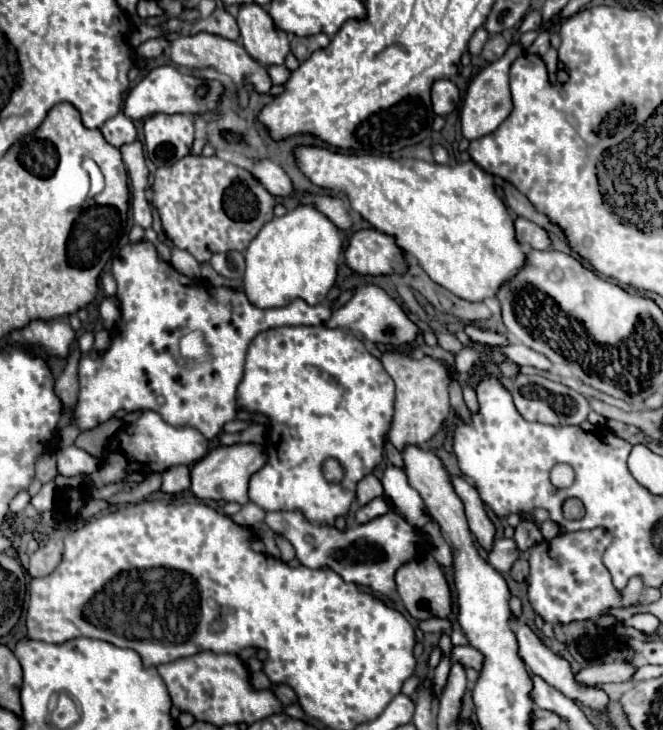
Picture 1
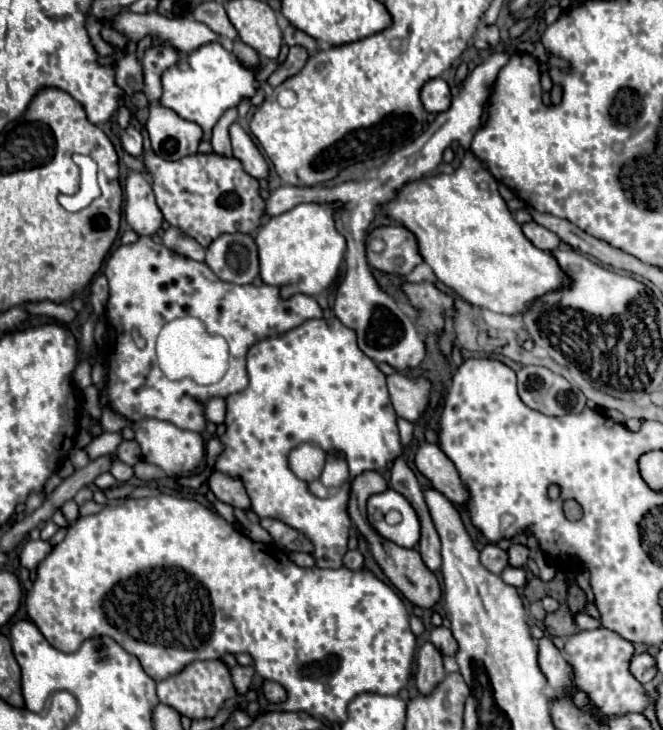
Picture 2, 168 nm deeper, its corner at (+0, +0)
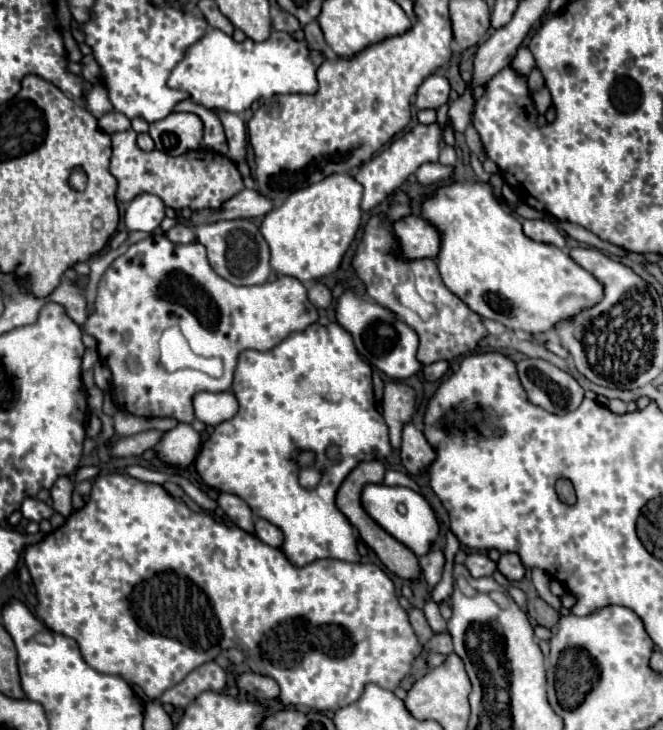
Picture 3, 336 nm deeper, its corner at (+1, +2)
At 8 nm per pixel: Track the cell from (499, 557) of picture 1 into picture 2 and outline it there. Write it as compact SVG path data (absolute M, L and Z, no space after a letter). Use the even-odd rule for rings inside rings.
M488 544L482 552L480 552L480 562L486 570L490 570L492 574L500 574L506 566L508 566L508 560L506 560L506 552L500 550L496 544Z

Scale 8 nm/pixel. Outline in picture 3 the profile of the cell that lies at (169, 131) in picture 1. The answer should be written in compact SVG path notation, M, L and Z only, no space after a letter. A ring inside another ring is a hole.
M171 112L163 120L149 124L149 136L157 150L169 156L181 156L201 144L203 124L191 112Z

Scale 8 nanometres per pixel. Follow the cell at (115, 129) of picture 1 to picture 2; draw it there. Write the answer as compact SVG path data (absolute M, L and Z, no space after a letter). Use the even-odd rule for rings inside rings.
M132 126L126 128L124 134L120 136L120 142L128 154L132 154L136 158L142 154L142 134L136 128L132 128Z

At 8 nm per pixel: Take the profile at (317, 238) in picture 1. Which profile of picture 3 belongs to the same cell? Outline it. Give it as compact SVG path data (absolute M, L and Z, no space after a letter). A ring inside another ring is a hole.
M333 174L293 192L279 208L273 208L261 224L261 234L269 244L273 272L277 276L293 276L303 284L335 272L361 224L361 194L361 184L351 176Z

